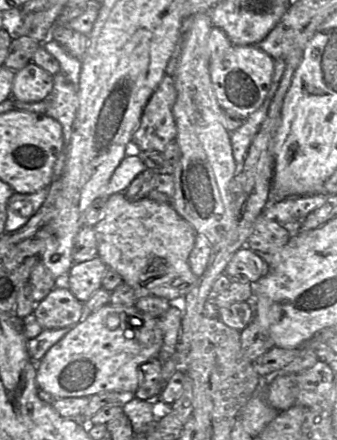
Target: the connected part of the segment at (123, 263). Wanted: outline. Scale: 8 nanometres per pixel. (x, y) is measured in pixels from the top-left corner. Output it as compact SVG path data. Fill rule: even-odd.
M115 193L108 197L104 212L94 226L98 246L98 257L117 271L123 282L131 286L137 299L152 295L162 297L170 302L170 306L180 300L199 280L189 265L189 255L194 247L197 231L173 208L169 202L156 202L145 197L138 201L130 201L124 193Z

